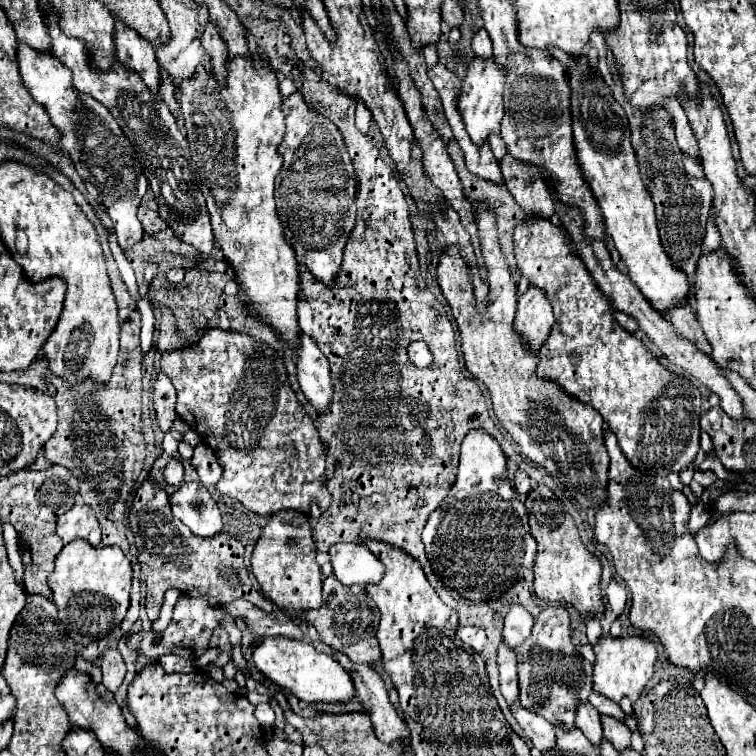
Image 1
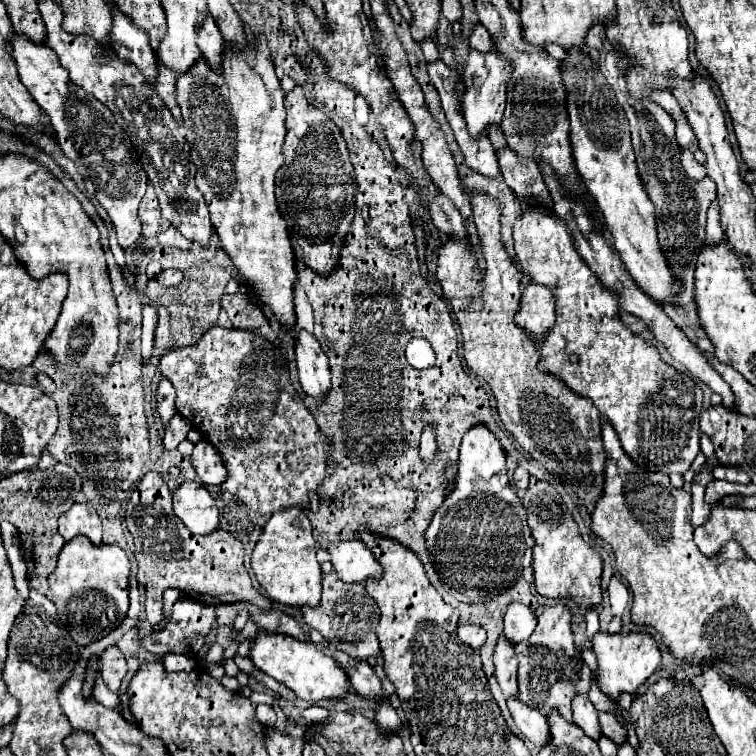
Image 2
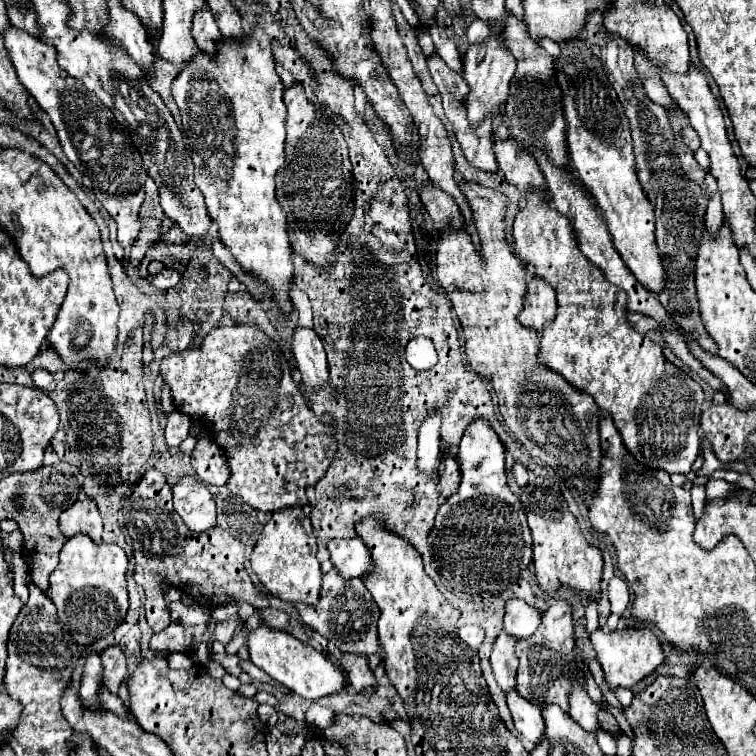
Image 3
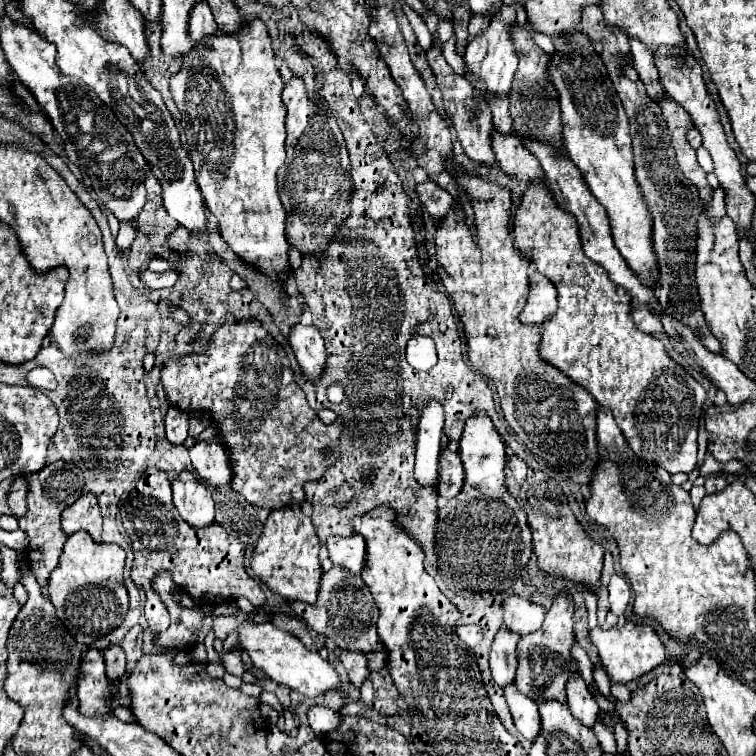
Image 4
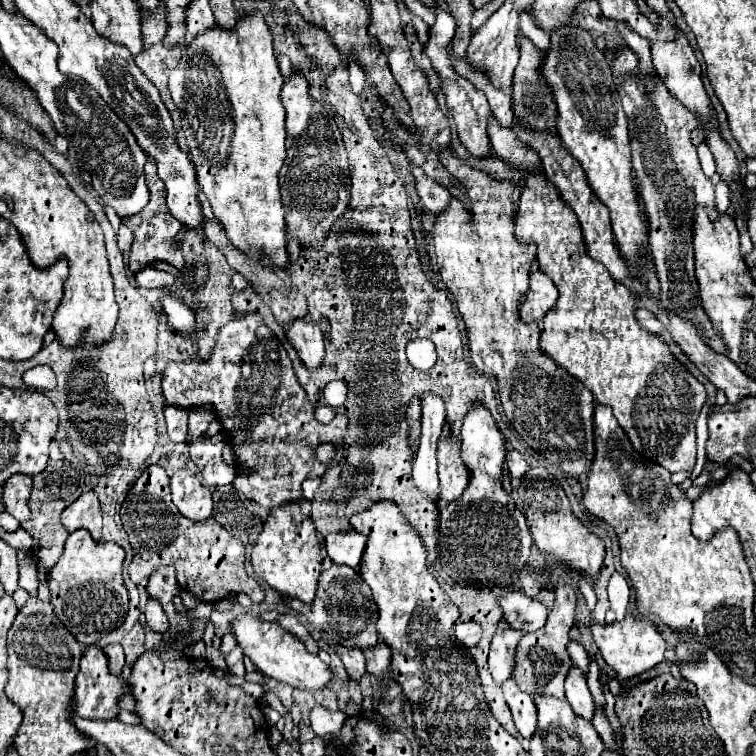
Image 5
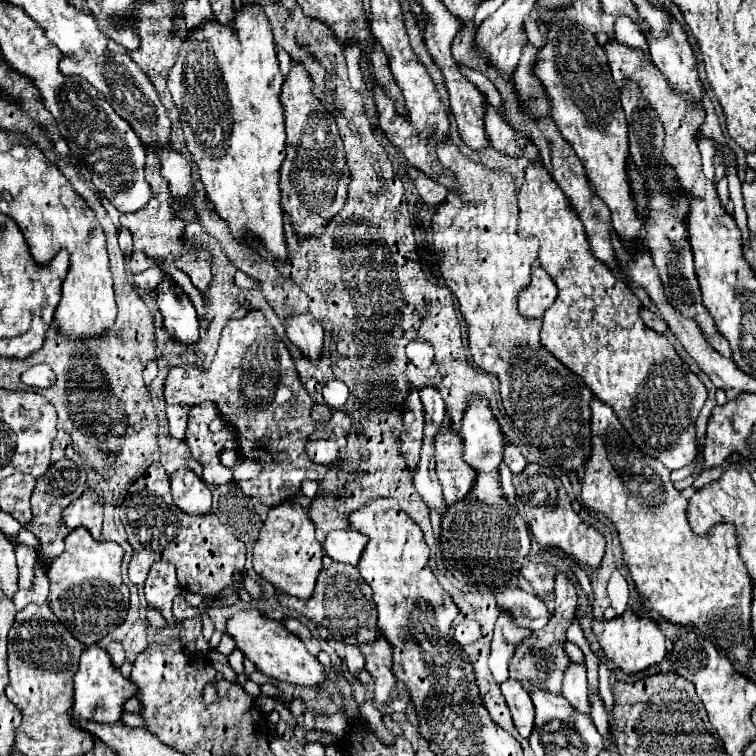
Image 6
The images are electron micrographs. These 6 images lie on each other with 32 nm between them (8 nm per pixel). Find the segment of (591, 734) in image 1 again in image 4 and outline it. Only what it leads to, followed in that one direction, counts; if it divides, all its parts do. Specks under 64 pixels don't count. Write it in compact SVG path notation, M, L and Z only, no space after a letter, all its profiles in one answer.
M576 672L576 676L572 676L572 680L568 680L568 706L570 712L584 724L584 726L594 726L594 720L600 712L598 704L594 702L584 678L580 672Z

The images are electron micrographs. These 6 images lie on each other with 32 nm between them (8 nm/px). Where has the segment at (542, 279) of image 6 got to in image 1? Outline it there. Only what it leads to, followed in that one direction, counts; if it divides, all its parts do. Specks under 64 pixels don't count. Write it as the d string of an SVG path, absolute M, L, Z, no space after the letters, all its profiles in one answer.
M528 286L528 290L518 298L518 310L514 320L516 330L530 348L538 350L544 344L544 338L548 338L552 324L554 312L548 294L540 292L540 288Z

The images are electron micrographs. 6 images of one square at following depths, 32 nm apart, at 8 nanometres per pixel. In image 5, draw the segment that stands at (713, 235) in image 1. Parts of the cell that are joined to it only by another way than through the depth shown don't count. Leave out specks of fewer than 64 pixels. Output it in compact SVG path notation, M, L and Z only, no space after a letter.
M722 180L722 182L716 184L716 206L718 206L718 212L726 212L728 204L730 204L730 188Z

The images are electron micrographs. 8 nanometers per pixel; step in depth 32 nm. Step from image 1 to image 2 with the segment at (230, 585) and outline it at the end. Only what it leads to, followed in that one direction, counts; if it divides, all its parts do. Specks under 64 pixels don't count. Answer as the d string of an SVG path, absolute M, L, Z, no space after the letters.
M150 470L132 492L124 518L130 534L134 536L134 558L138 564L136 580L146 590L146 616L150 626L164 620L162 594L166 588L178 588L194 600L210 598L206 602L212 602L214 596L218 596L218 602L246 600L254 606L270 608L270 600L252 586L252 580L244 568L244 546L240 540L232 538L224 530L210 532L210 536L196 536L188 532L184 522L172 514L170 496L172 492L160 472Z

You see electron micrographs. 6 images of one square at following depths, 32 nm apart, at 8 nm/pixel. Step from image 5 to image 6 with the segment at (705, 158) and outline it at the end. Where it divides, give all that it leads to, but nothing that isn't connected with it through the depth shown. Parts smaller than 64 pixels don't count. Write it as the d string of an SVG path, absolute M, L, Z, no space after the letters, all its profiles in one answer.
M701 138L698 141L698 149L701 155L702 168L704 175L710 182L714 182L715 168L714 168L714 155L715 148L713 141L709 138Z

